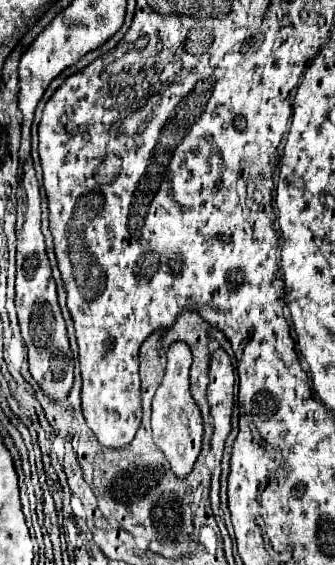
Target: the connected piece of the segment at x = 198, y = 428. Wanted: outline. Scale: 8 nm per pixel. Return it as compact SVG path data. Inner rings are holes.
M172 344L168 350L168 366L162 384L158 386L154 400L152 400L152 434L154 444L160 448L164 458L168 460L172 472L176 478L184 478L190 474L200 448L202 448L202 436L204 436L204 424L198 404L192 398L190 382L188 382L188 370L190 370L192 354L186 344Z

